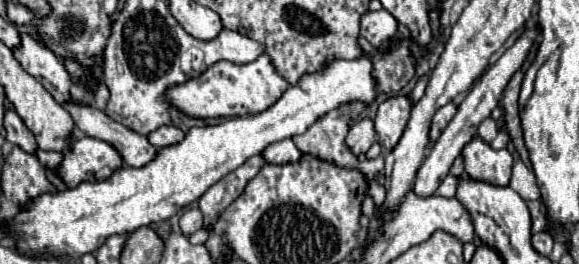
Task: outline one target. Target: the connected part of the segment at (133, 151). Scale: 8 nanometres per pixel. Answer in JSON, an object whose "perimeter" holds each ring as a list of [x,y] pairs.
{"perimeter":[[[69,102],[65,108],[71,112],[75,126],[81,132],[85,132],[91,138],[99,138],[99,140],[113,144],[123,156],[123,162],[127,166],[143,168],[151,160],[155,160],[159,148],[155,148],[147,140],[147,136],[111,120],[105,112],[97,110],[95,106],[83,106],[77,102]]]}

